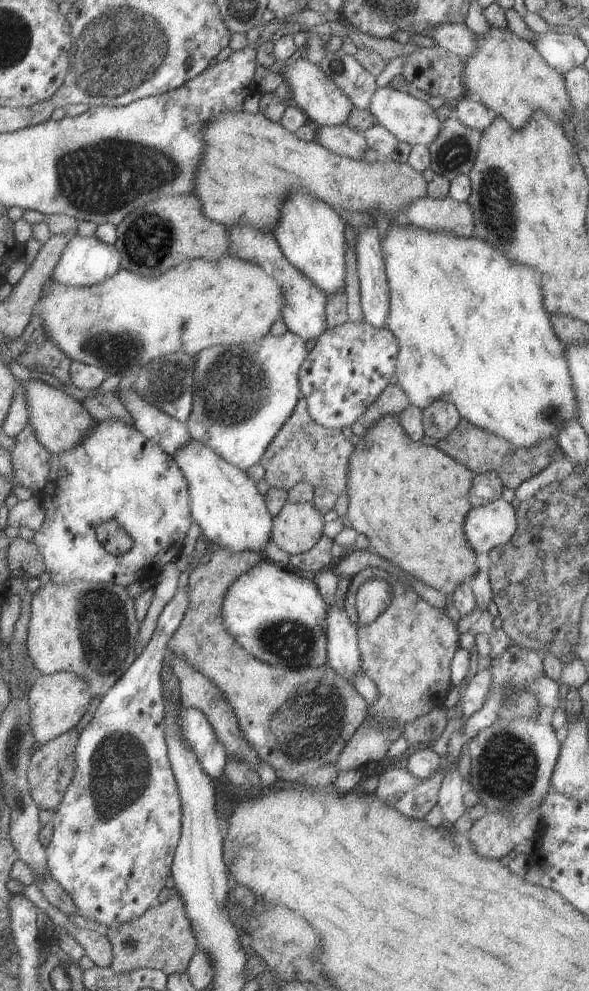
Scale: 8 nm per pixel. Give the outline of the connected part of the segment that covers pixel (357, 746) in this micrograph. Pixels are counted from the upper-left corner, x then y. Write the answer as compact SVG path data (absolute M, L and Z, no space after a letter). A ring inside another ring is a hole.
M367 567L363 568L363 570L360 570L359 572L356 572L351 578L350 578L350 587L347 588L346 592L346 599L343 600L342 607L346 610L346 613L348 614L348 617L351 619L351 622L355 624L356 631L358 634L358 651L360 654L360 670L375 684L378 692L378 697L371 703L367 705L367 716L363 719L363 722L359 724L359 726L355 729L355 732L353 733L353 736L350 736L350 739L345 743L345 746L343 747L343 750L339 753L339 756L336 760L336 767L338 768L339 772L342 773L344 771L353 770L353 769L359 769L363 768L365 765L367 765L369 762L379 761L383 757L385 757L385 752L387 752L387 748L389 748L389 745L399 736L402 736L403 732L403 724L407 721L415 720L415 718L419 718L419 716L423 716L423 714L427 714L431 708L434 706L439 706L442 704L442 702L445 700L447 696L447 692L449 692L449 689L452 687L451 681L450 681L450 662L453 658L454 652L461 646L457 642L457 627L454 619L454 615L450 611L446 611L445 609L438 609L437 607L433 607L427 603L427 601L424 601L420 596L418 596L413 589L406 585L403 581L400 581L396 576L393 576L390 572L387 572L386 570L383 570L382 568L377 567ZM368 578L380 578L385 580L387 584L391 587L392 590L392 597L390 600L390 603L387 605L387 608L377 616L377 620L373 620L371 624L359 624L358 623L358 614L356 611L355 606L355 595L357 592L357 589L359 588L359 585L362 582L365 582ZM387 721L394 722L393 726L391 728L388 728Z

